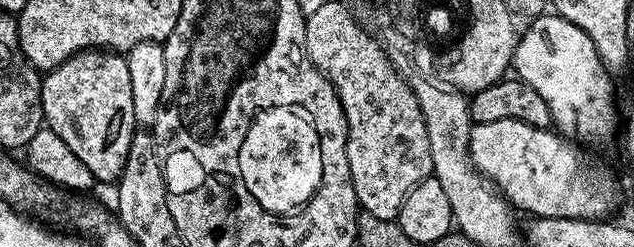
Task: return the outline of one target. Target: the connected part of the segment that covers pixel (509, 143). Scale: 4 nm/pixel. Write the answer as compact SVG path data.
M495 120L493 124L477 124L471 129L470 159L511 206L527 210L534 218L579 218L585 222L609 219L618 206L618 182L604 163L594 162L589 166L573 144L569 137L553 129L541 130L520 120Z

